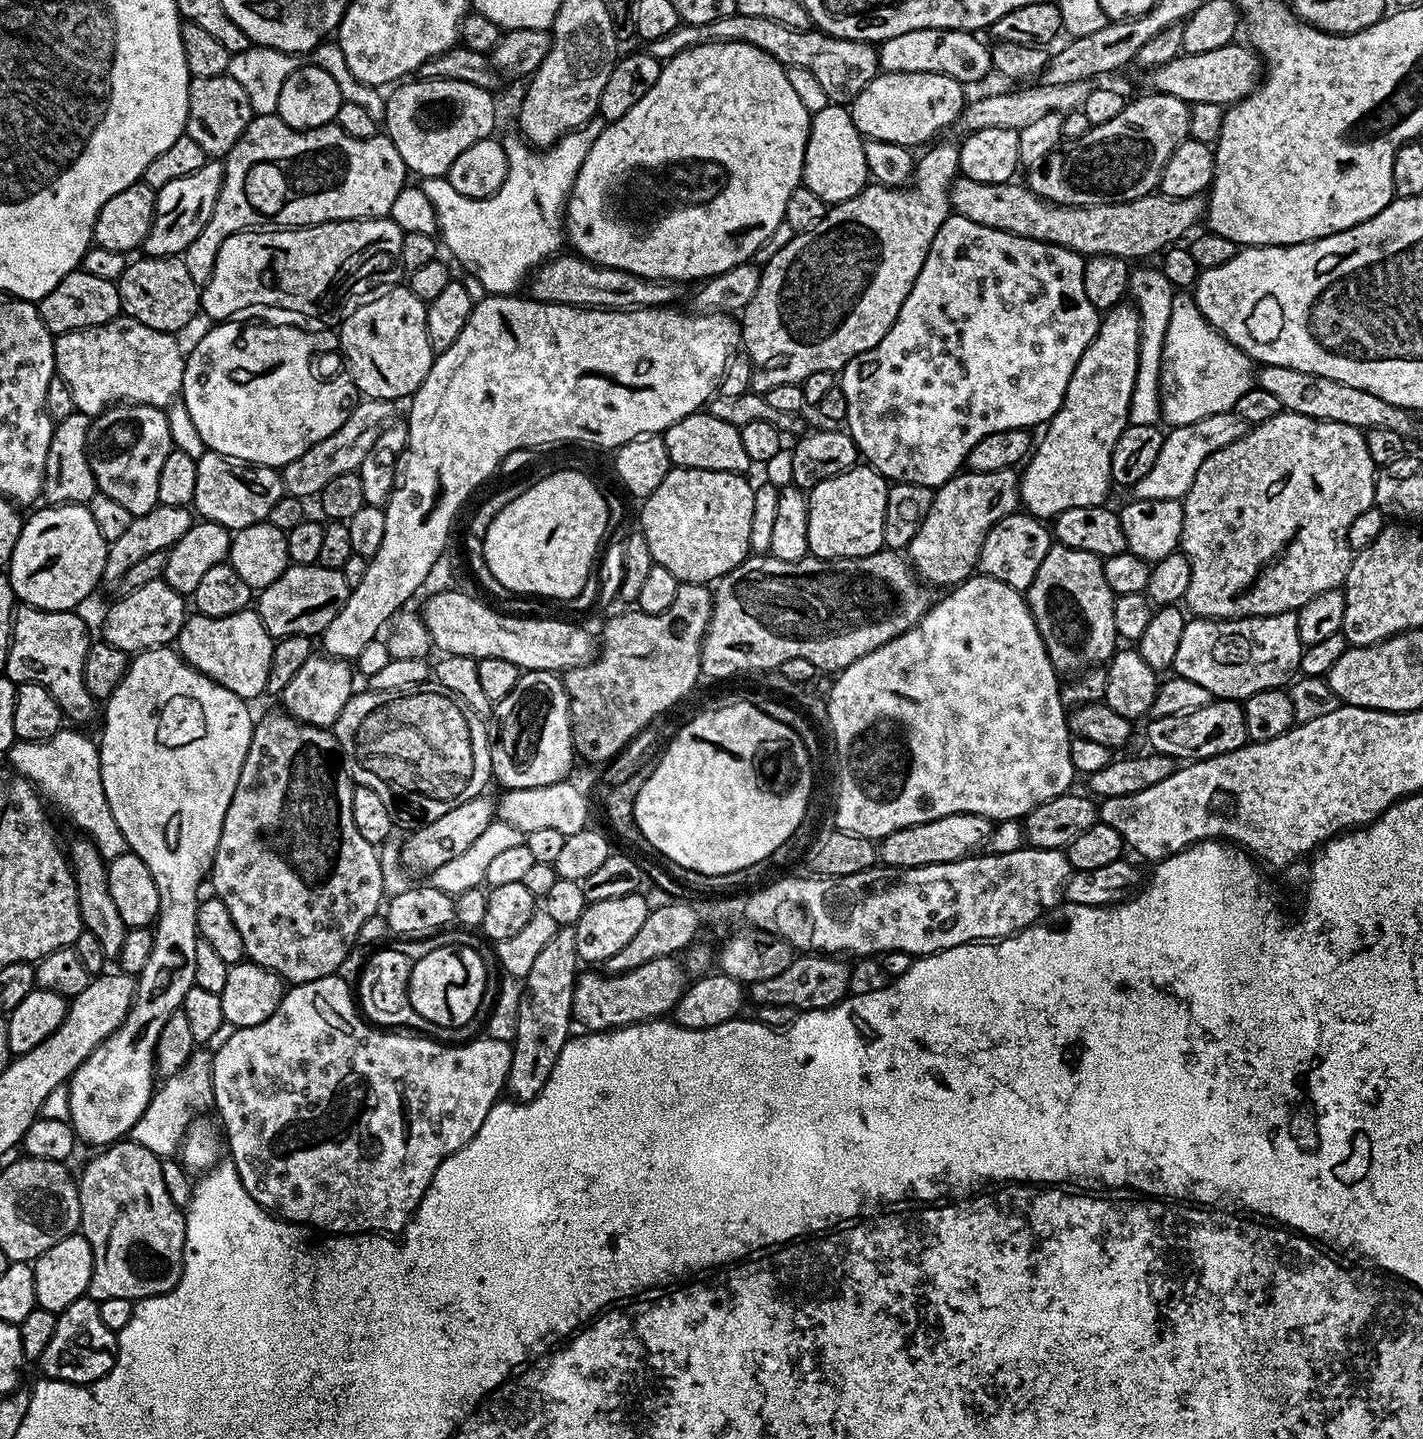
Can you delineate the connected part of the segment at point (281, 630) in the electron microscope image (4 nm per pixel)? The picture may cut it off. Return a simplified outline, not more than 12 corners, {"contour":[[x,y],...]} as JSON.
{"contour":[[292,564],[259,589],[274,638],[319,637],[346,606],[339,568]]}

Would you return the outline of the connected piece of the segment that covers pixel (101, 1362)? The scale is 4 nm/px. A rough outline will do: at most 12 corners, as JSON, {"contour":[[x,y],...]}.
{"contour":[[85,1294],[59,1313],[38,1361],[49,1380],[110,1374],[117,1333]]}

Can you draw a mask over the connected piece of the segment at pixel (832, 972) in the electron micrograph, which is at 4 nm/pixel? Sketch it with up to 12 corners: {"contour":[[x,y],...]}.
{"contour":[[800,954],[747,985],[756,1008],[832,1008],[849,995],[849,961]]}

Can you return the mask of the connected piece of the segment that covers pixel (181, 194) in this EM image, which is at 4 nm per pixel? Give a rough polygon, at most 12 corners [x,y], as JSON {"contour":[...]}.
{"contour":[[209,159],[154,196],[149,256],[179,257],[202,234],[224,181]]}

